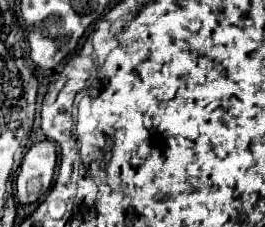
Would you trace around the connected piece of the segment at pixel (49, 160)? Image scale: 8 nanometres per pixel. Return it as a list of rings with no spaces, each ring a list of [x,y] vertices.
[[[53,141],[35,143],[23,157],[17,175],[17,197],[21,203],[35,203],[53,181],[57,165],[57,147]]]

